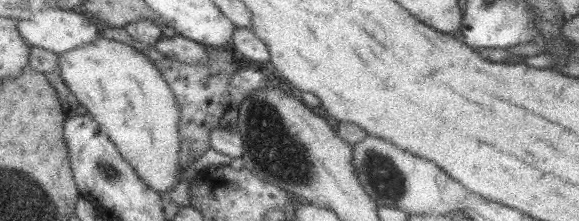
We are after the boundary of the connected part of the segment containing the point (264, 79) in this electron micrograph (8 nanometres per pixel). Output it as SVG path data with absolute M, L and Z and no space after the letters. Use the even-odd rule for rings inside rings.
M246 65L241 66L230 77L228 83L230 108L236 109L244 95L252 91L259 91L274 79L273 76L264 75L262 70L251 70Z

